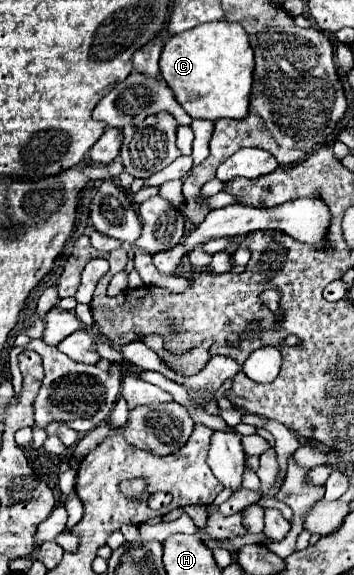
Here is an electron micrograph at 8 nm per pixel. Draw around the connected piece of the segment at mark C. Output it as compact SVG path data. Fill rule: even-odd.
M228 21L202 23L180 35L172 35L160 57L160 73L164 81L192 119L244 119L248 115L252 71L254 53L248 35L240 23Z

